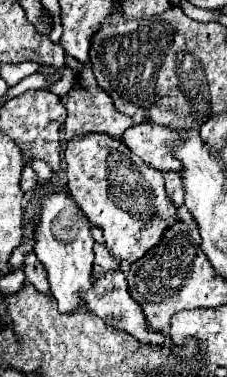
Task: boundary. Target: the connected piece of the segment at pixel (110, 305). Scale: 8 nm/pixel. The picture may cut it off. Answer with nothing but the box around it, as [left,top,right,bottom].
[83,270,165,344]

